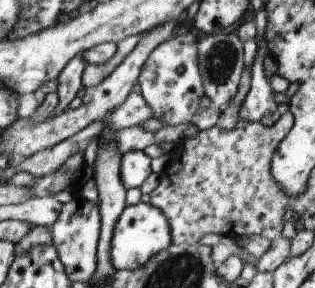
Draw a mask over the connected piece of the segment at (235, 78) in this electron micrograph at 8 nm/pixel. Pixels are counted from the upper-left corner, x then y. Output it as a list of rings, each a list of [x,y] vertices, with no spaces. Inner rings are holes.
[[[216,34],[204,35],[198,41],[198,70],[202,76],[205,95],[208,96],[214,106],[224,109],[225,106],[236,95],[242,70],[244,70],[244,48],[243,42],[237,34]]]

